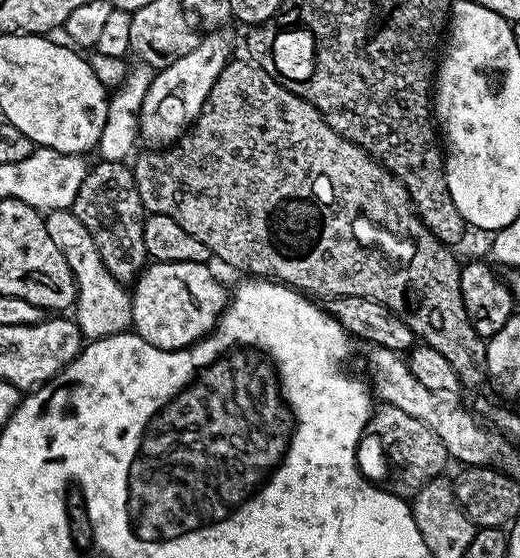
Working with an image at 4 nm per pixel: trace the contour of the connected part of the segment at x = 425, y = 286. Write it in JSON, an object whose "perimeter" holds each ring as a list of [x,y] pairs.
{"perimeter":[[[232,60],[213,83],[209,91],[209,99],[205,99],[205,107],[201,107],[201,115],[197,115],[191,128],[166,151],[147,152],[151,153],[143,153],[139,158],[136,156],[133,161],[135,190],[144,210],[147,213],[169,215],[169,219],[181,223],[181,227],[185,227],[189,235],[201,239],[201,243],[209,247],[212,258],[220,257],[225,264],[240,269],[243,275],[250,275],[255,279],[274,279],[315,299],[320,299],[319,297],[373,299],[389,307],[389,311],[399,316],[415,332],[416,338],[422,344],[433,347],[433,351],[441,354],[453,366],[453,371],[457,371],[460,386],[479,385],[482,381],[484,384],[488,380],[487,341],[481,335],[477,335],[465,311],[465,299],[461,295],[461,261],[451,254],[454,253],[452,246],[437,239],[437,235],[433,235],[433,231],[429,231],[429,227],[423,225],[423,220],[415,214],[415,204],[411,202],[409,191],[400,183],[399,178],[394,177],[381,162],[365,152],[360,145],[333,131],[333,127],[329,127],[329,123],[321,115],[317,106],[286,89],[276,77],[269,76],[264,69],[259,68],[250,60]]]}

